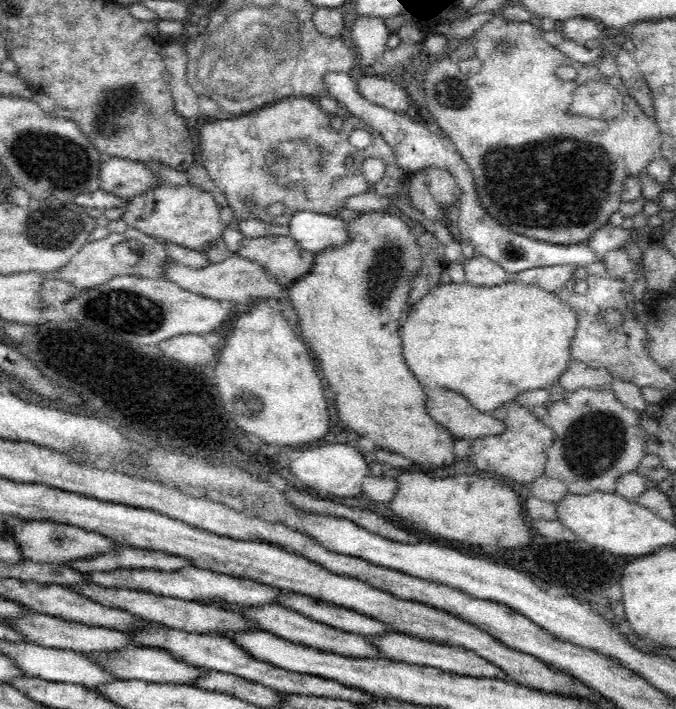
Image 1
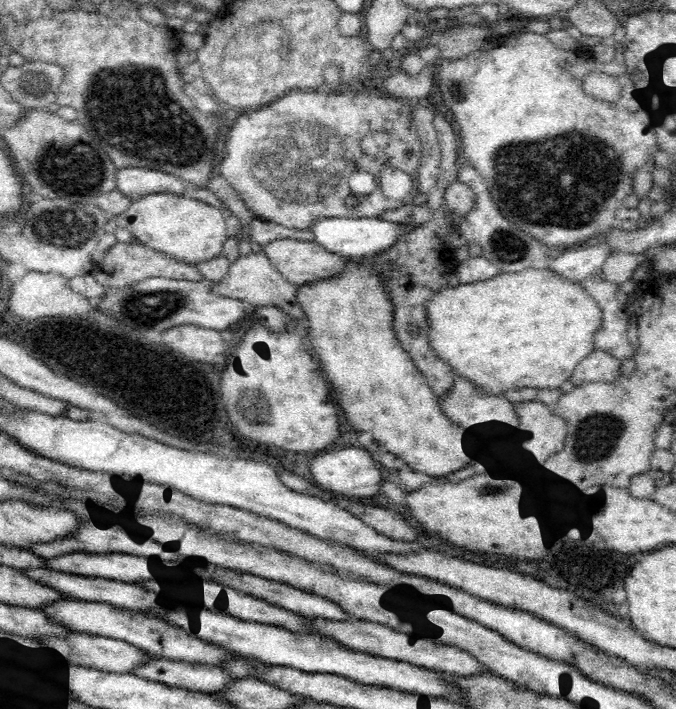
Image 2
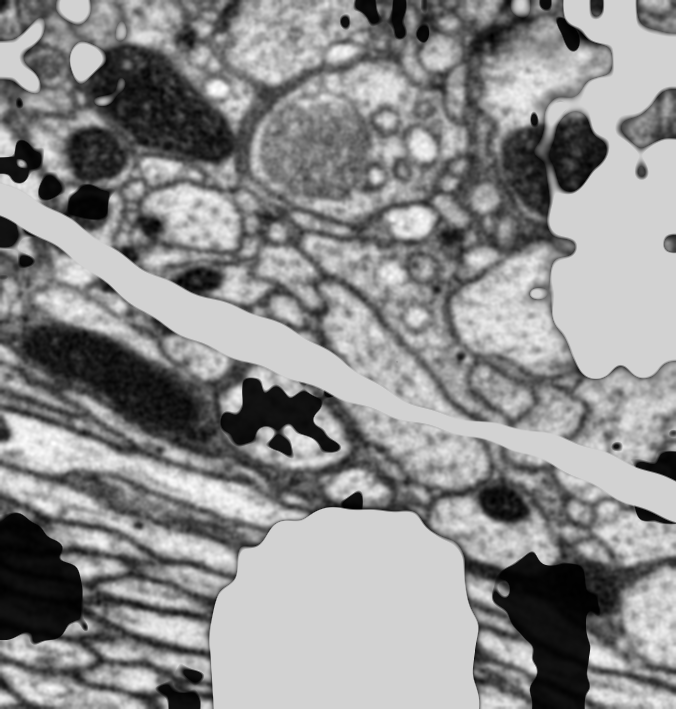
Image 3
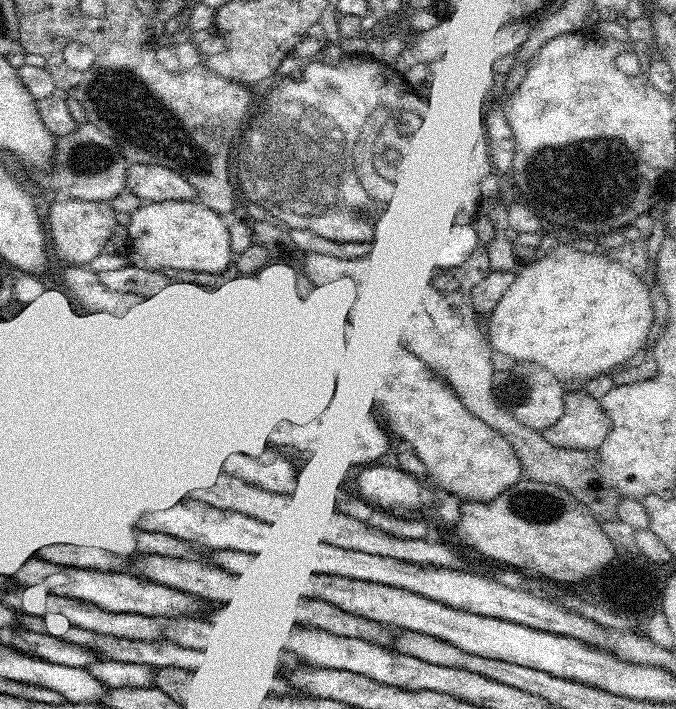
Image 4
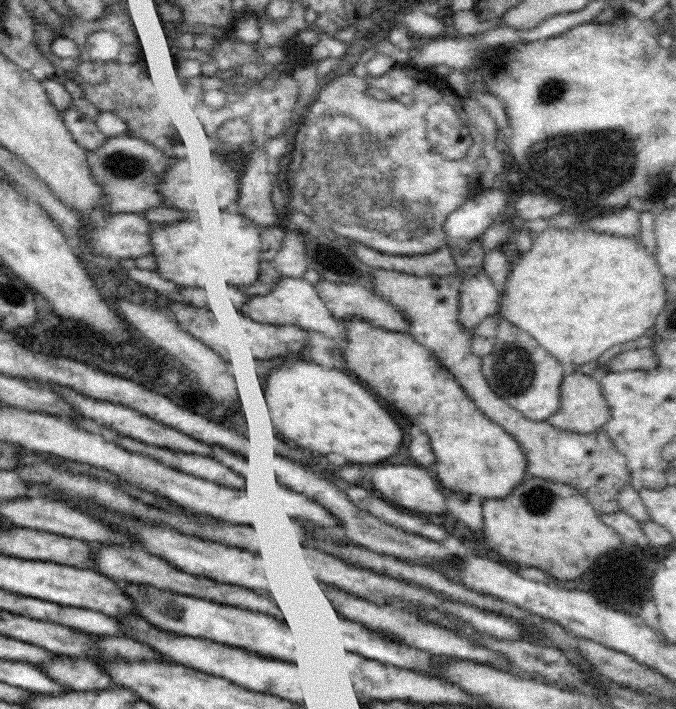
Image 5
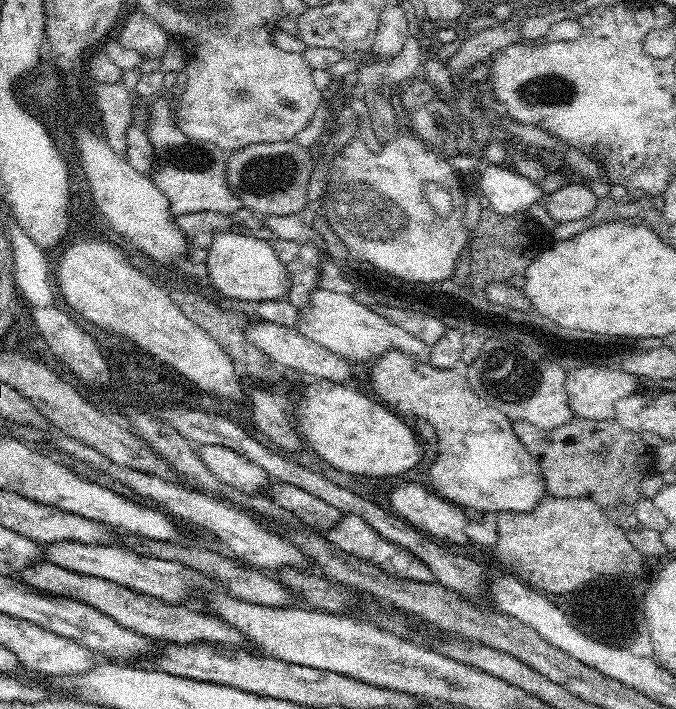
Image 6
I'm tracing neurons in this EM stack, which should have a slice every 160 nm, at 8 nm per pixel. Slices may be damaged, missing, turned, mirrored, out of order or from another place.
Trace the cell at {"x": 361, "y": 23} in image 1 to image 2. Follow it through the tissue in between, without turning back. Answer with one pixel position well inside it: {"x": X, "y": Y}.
{"x": 388, "y": 15}

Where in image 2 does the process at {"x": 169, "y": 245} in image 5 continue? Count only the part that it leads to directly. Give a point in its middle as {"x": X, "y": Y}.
{"x": 190, "y": 231}

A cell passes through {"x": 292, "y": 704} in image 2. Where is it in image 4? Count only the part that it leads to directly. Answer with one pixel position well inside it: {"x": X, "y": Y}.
{"x": 113, "y": 674}

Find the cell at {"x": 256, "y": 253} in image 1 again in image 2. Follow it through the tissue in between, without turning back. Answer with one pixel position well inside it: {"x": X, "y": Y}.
{"x": 300, "y": 262}

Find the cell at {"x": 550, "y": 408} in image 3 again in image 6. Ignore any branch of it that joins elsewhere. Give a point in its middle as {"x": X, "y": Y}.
{"x": 593, "y": 391}

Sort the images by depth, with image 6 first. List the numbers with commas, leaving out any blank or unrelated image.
6, 5, 4, 3, 2, 1

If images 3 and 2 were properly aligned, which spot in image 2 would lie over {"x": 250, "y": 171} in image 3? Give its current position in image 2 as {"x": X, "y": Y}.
{"x": 242, "y": 188}

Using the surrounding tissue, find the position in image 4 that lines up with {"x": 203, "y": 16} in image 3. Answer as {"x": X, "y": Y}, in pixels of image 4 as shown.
{"x": 173, "y": 23}

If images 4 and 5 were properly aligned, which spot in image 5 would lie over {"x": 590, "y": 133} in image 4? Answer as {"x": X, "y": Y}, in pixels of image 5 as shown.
{"x": 595, "y": 124}

